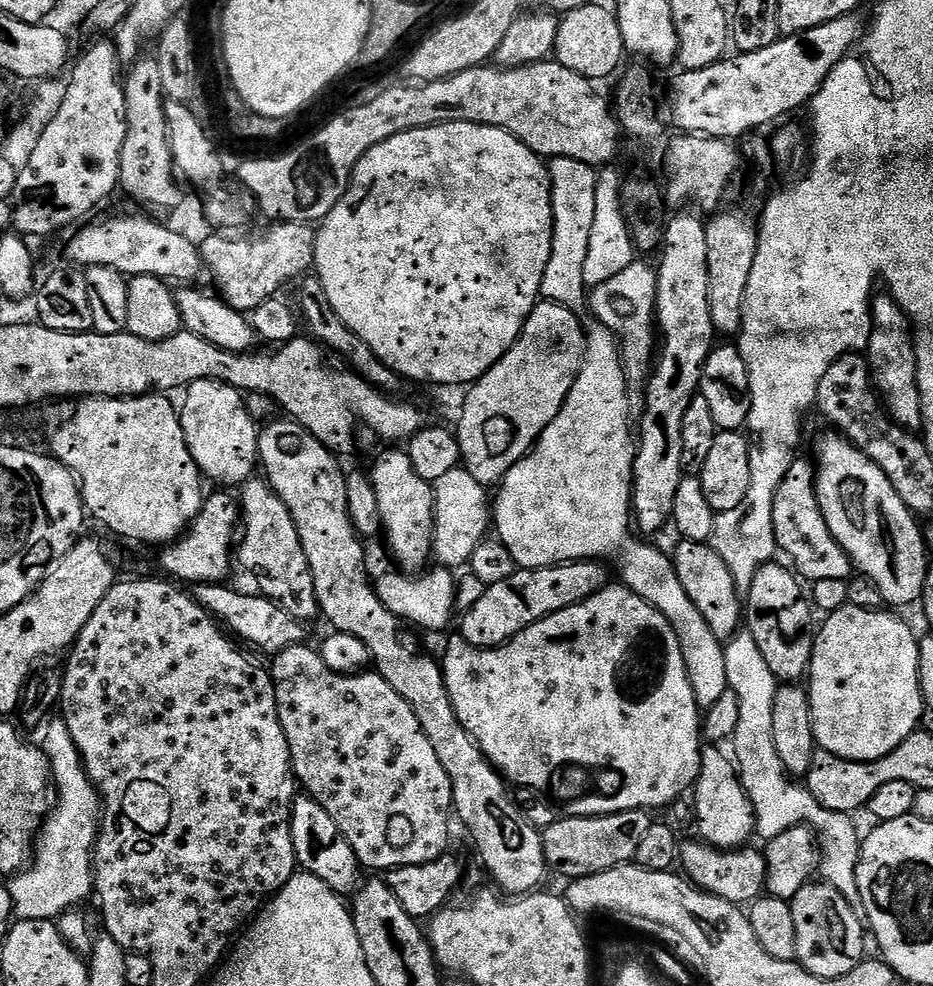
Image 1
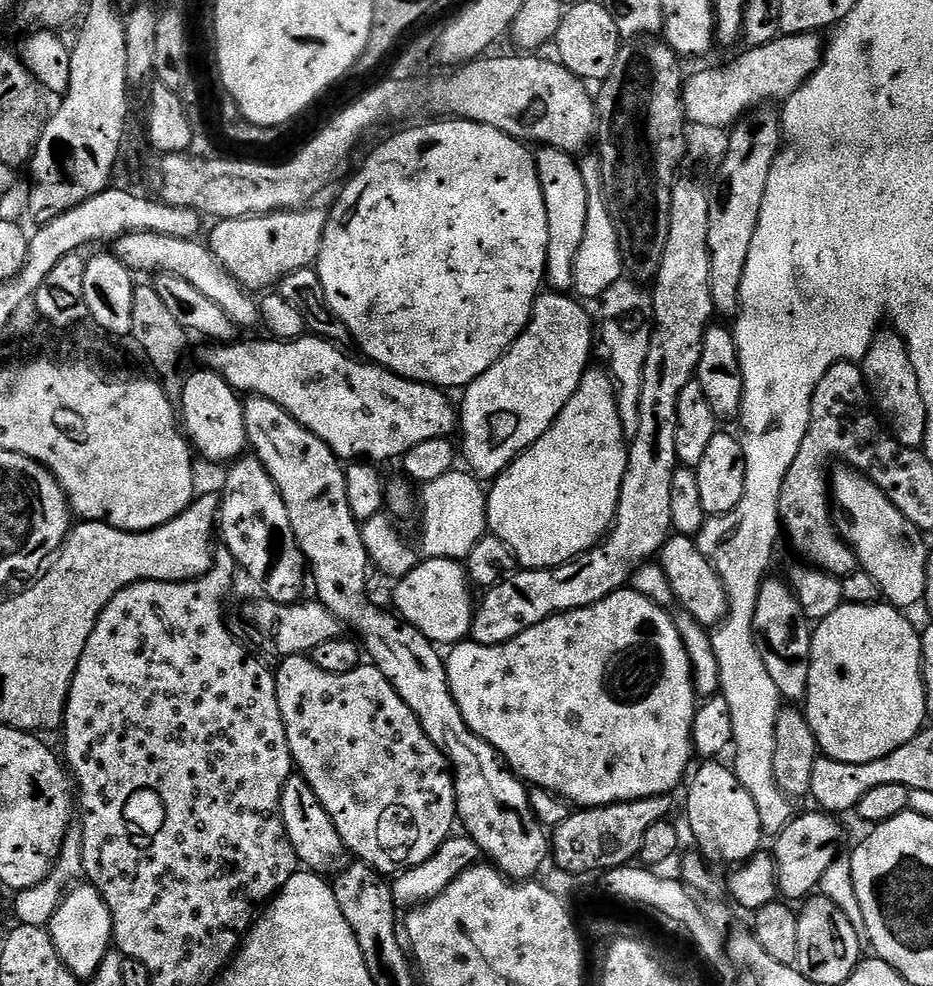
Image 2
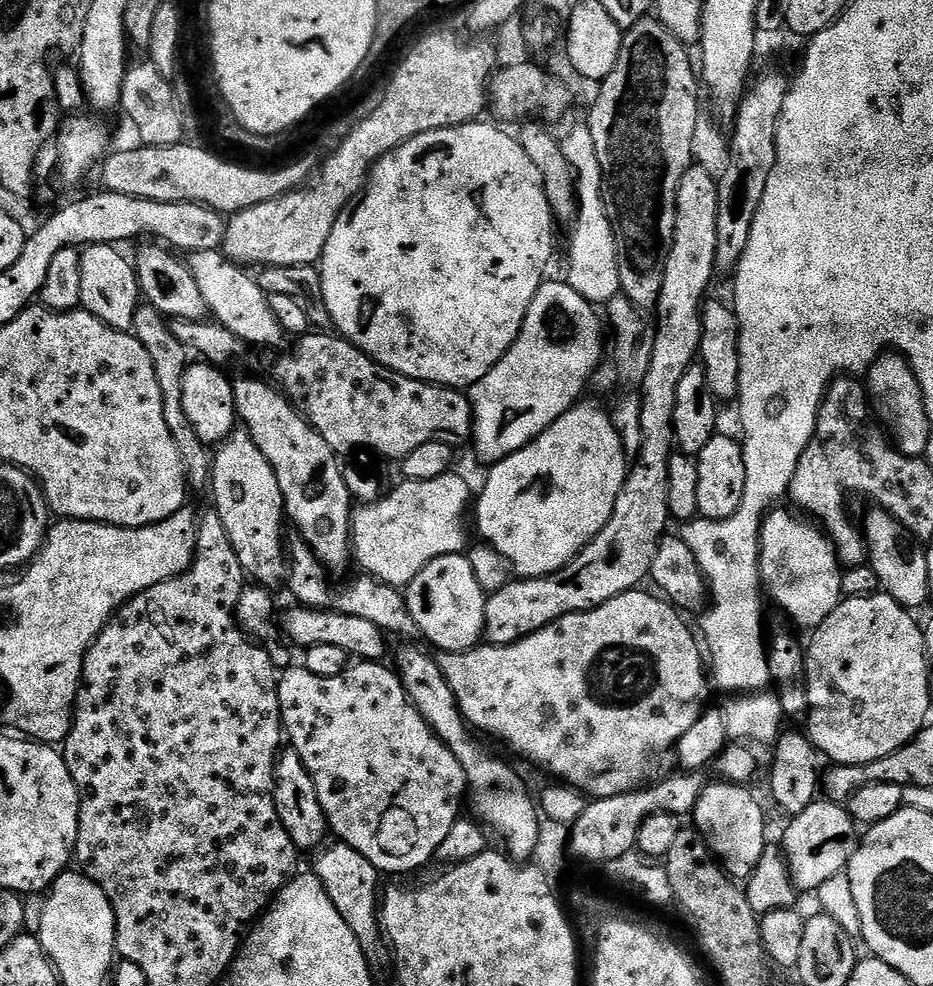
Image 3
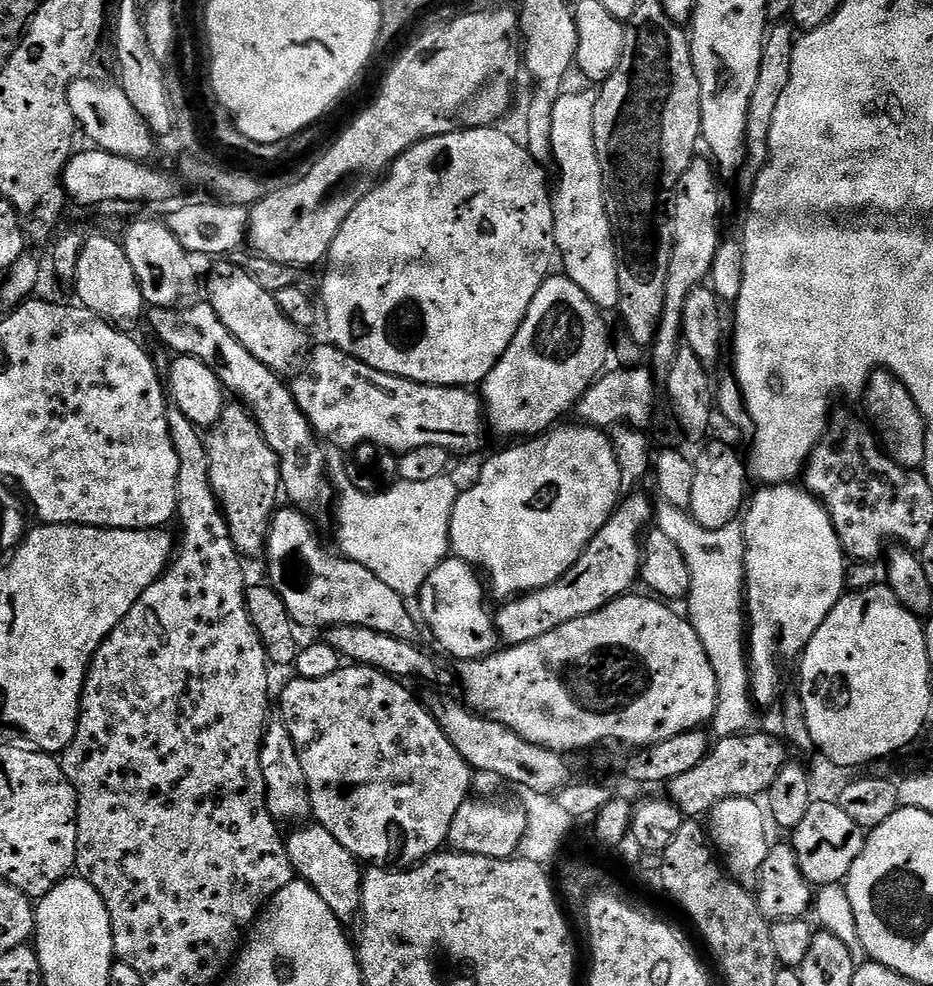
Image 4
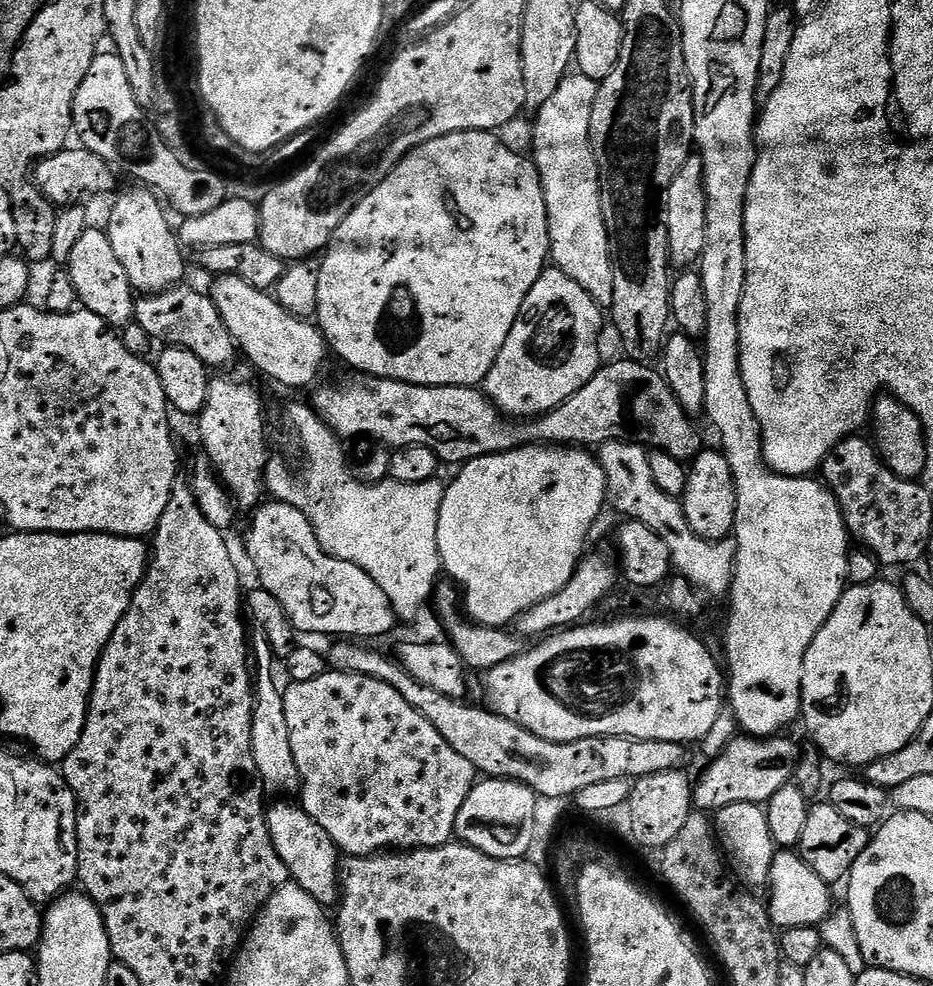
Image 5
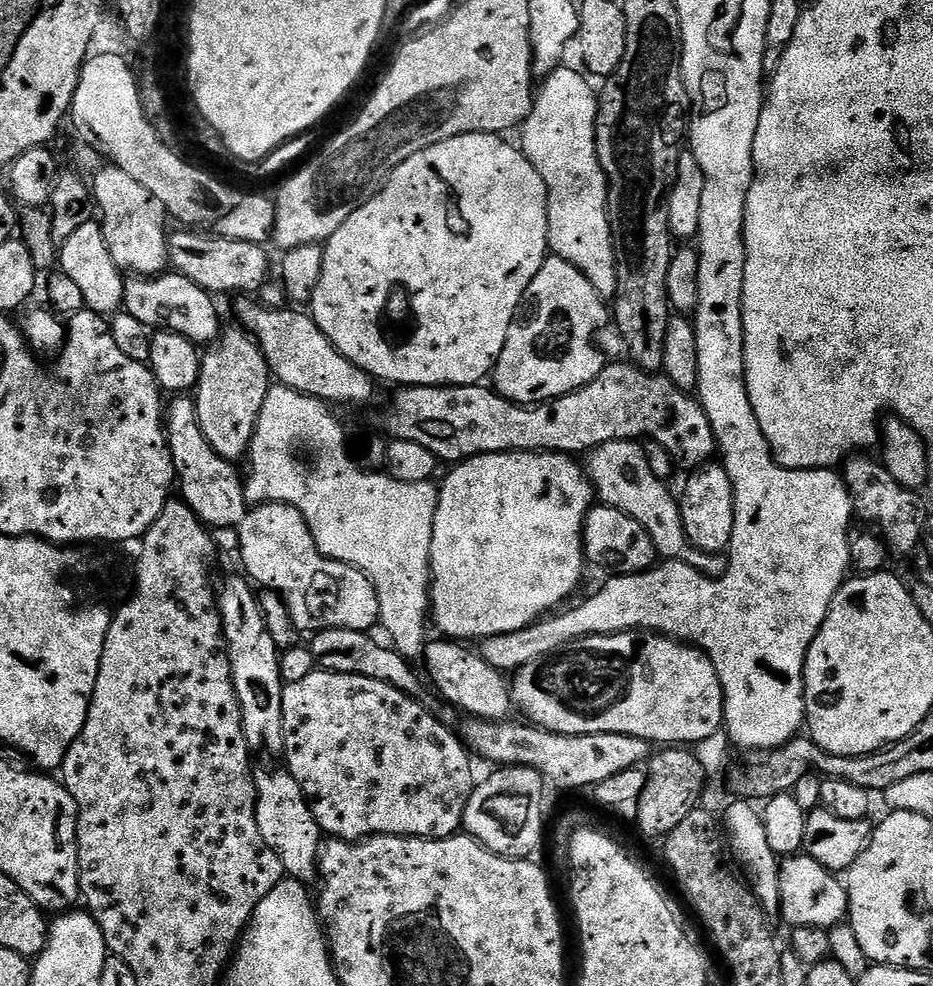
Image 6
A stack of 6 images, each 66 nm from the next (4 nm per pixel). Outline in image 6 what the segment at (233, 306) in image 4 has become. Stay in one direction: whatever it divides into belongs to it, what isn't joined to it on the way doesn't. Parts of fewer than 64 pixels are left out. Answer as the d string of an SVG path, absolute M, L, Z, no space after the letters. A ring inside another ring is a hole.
M240 298L236 304L236 316L245 332L251 332L268 363L268 371L279 383L298 390L307 396L315 396L329 405L368 404L377 385L373 377L357 368L339 352L322 334L322 330L304 310L291 307L270 308L256 298Z

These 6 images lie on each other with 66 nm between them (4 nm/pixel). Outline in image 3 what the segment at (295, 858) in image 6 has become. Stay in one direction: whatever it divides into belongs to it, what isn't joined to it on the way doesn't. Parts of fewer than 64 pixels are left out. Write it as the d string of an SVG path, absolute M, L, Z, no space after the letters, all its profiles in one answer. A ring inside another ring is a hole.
M339 842L330 844L315 853L317 856L314 874L322 882L326 894L330 894L330 902L334 902L334 910L342 914L342 922L346 922L346 926L354 930L365 958L369 962L376 962L380 956L380 944L382 948L382 933L378 919L378 897L382 892L381 873L377 872L373 864L366 862L366 858L358 854L358 850L354 850L348 844Z

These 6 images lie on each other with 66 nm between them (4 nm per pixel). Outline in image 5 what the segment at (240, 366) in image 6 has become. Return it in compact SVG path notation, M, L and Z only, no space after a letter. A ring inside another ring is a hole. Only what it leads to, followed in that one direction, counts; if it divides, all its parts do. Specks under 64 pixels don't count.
M220 376L208 386L208 397L204 409L198 414L200 420L200 444L203 455L208 457L216 469L217 475L224 481L224 487L232 495L237 509L255 509L266 496L266 473L270 451L268 452L268 436L264 433L264 400L260 392L252 384L244 380L235 380L232 376Z

